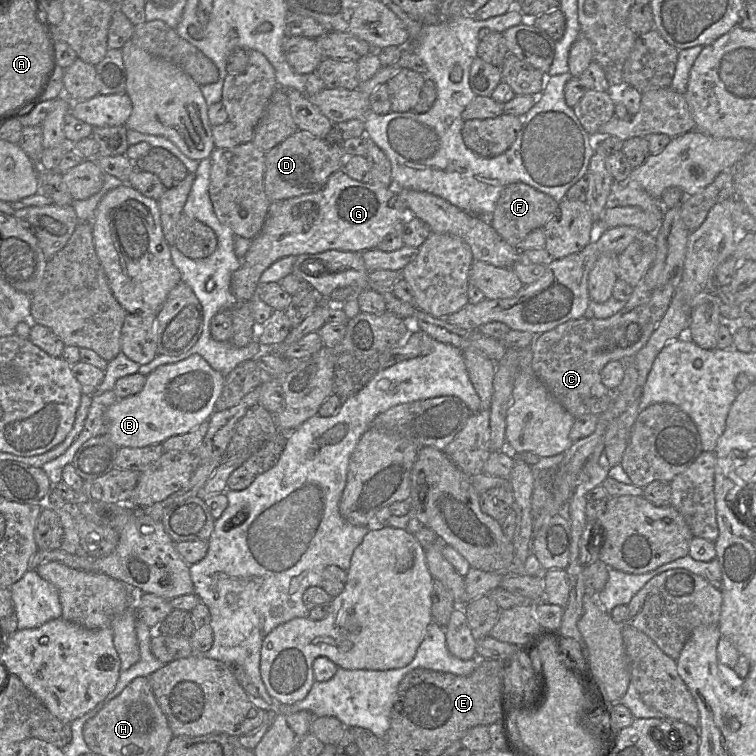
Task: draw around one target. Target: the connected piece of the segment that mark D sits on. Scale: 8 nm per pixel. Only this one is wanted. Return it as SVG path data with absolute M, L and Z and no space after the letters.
M296 131L265 153L264 190L271 202L298 197L321 190L329 177L343 169L347 156L341 147L330 145L325 138Z

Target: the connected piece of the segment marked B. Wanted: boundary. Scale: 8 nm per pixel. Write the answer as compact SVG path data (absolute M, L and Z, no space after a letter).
M198 354L177 363L162 365L146 376L139 393L118 399L107 408L104 415L105 435L119 448L141 448L186 434L213 415L224 382L225 376L211 368Z

